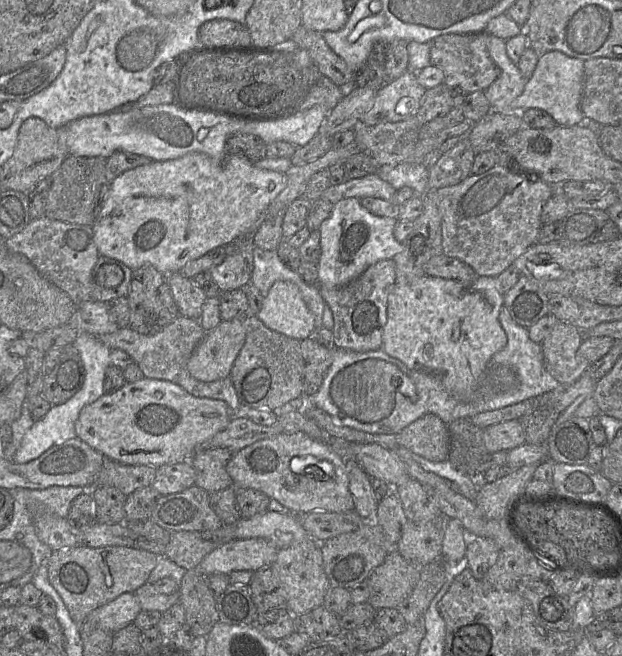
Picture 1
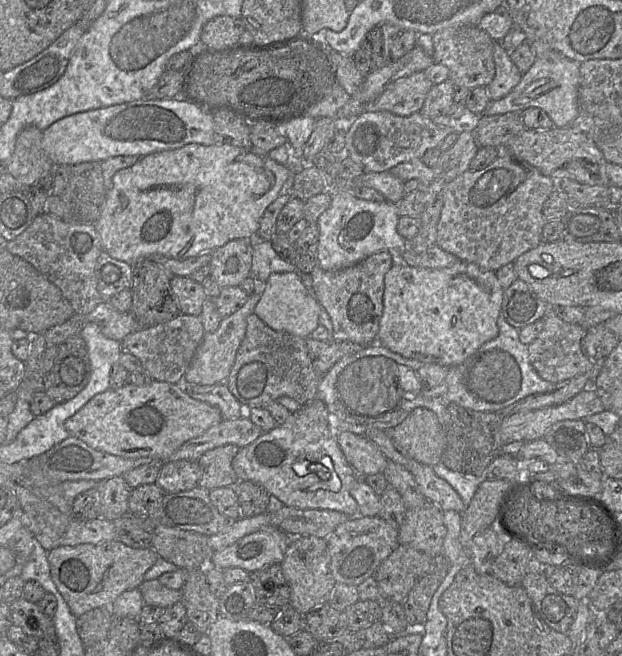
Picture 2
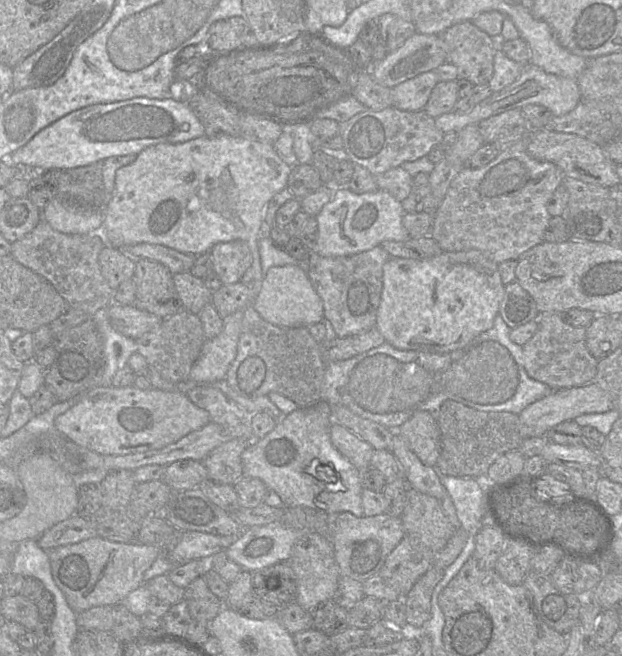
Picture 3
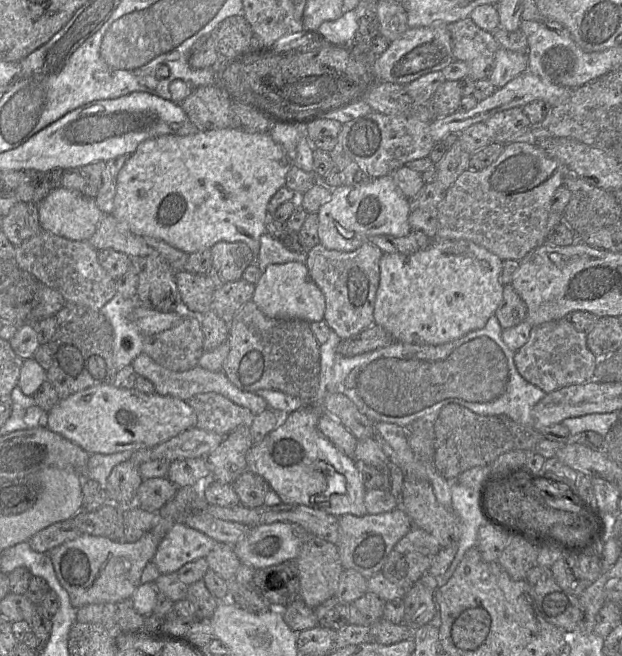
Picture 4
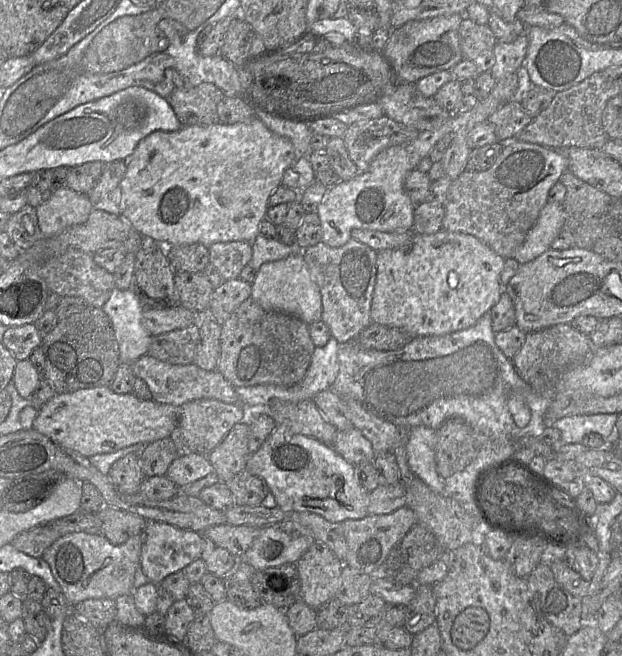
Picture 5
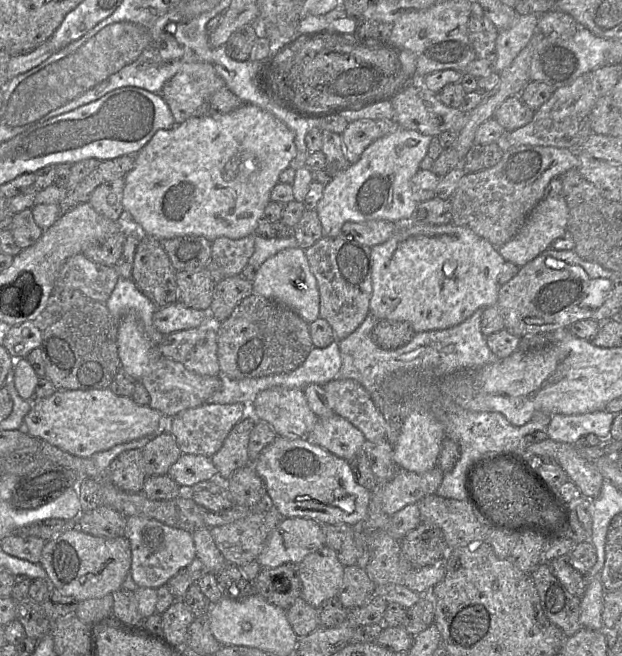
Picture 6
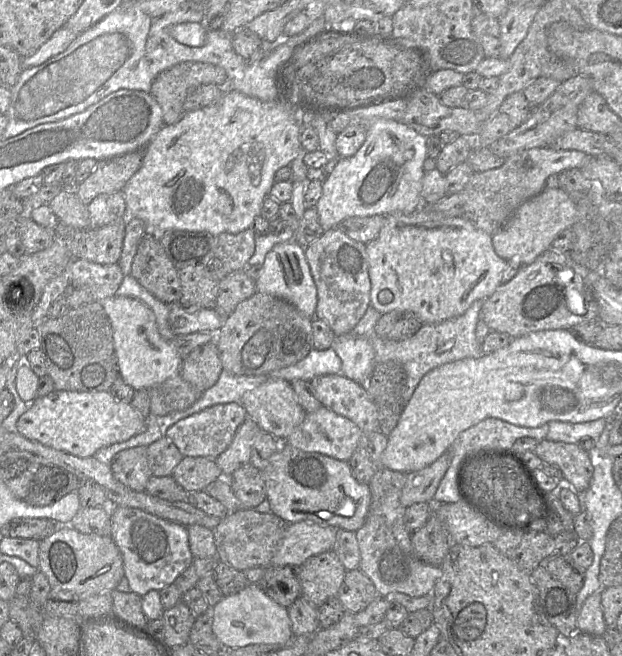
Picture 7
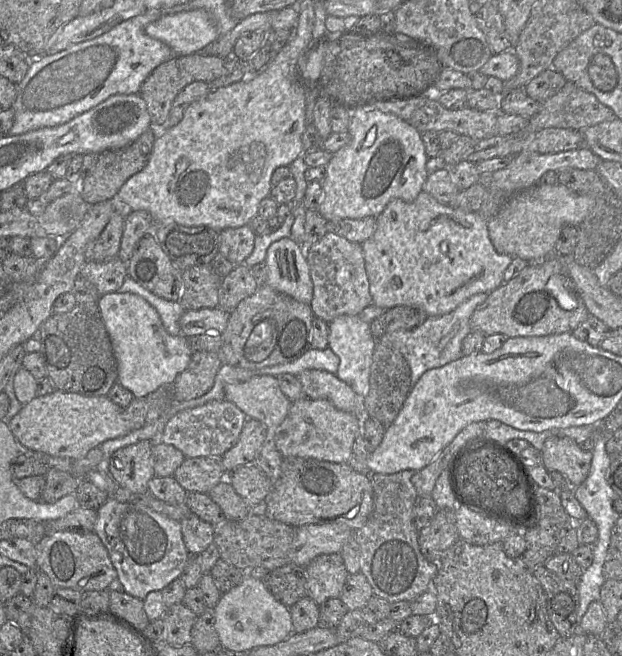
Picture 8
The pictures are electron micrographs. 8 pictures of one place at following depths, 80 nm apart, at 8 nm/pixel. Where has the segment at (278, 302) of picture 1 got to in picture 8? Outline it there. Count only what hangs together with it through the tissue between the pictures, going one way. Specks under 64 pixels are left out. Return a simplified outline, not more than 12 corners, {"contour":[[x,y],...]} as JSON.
{"contour":[[301,246],[267,250],[265,284],[310,305],[313,284]]}

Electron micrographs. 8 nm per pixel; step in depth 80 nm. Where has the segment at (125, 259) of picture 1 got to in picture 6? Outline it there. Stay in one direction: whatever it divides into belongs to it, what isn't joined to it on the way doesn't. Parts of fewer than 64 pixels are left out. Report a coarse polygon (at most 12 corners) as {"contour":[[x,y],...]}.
{"contour":[[247,103],[158,130],[122,205],[135,231],[254,234],[296,156]]}

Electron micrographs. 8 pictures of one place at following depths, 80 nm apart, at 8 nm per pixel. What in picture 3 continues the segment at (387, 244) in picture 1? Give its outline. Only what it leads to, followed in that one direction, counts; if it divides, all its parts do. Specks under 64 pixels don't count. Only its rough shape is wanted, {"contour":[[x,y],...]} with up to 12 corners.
{"contour":[[338,188],[316,216],[317,253],[411,237],[385,190]]}

